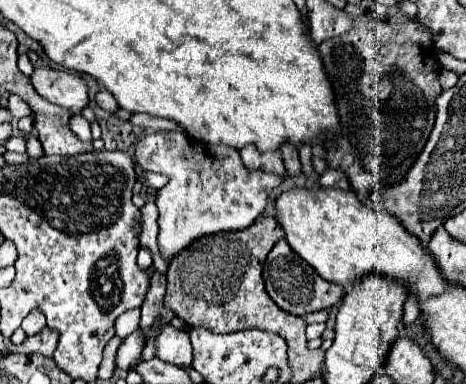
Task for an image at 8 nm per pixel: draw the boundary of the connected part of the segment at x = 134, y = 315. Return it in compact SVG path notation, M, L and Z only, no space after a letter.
M129 309L123 315L119 315L115 319L115 335L117 337L127 337L129 333L133 333L139 327L139 317L141 317L141 309Z

